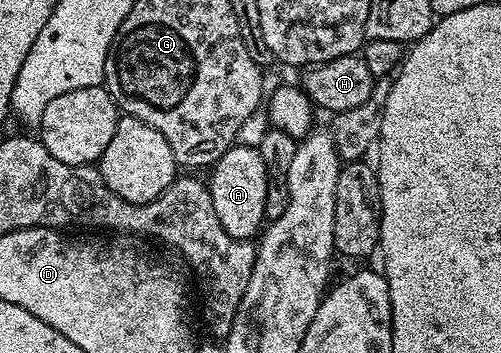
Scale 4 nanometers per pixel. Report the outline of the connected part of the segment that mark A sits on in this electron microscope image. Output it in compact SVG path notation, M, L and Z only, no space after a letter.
M235 143L220 160L214 162L209 173L212 207L224 231L228 231L228 235L237 241L257 238L266 221L264 199L268 199L268 171L264 171L264 159L260 159L260 151L252 145Z

